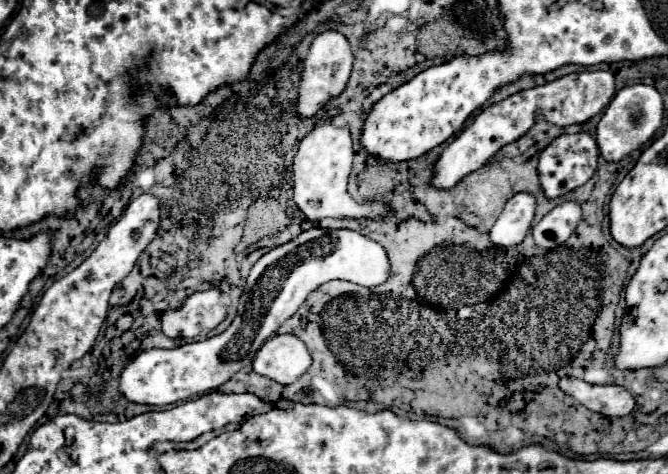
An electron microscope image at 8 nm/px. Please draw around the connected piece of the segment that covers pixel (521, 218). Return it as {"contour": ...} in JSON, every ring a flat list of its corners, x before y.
{"contour":[[529,193,513,195,489,233,491,243,497,247,519,245,531,227,533,215,535,215,535,197]]}

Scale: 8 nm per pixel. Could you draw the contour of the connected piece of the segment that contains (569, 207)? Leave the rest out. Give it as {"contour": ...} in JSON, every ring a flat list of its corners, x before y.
{"contour":[[567,201,549,211,535,227,535,243,543,249,553,249,569,239,581,219,581,207,575,201]]}

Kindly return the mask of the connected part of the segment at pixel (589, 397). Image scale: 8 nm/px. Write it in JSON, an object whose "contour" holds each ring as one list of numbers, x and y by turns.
{"contour":[[561,377,559,389,587,409,607,417,625,417,635,409,635,397,619,385,591,385,575,377]]}

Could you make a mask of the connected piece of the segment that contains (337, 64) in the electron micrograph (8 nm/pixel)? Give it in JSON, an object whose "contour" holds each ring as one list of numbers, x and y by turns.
{"contour":[[329,31,329,33,321,33,315,37,315,41,309,49,309,55,303,63,303,77,301,77,299,95,295,101,297,117,301,117,301,119,315,117,331,99,337,99,343,93,343,89,349,81,349,75,351,75,351,65,353,65,351,57,353,57,351,47,341,33]]}

